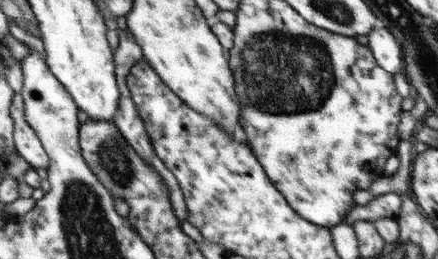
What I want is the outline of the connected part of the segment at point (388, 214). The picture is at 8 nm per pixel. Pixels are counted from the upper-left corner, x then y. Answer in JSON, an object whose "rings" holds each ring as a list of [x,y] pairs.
{"rings":[[[395,193],[375,196],[367,205],[353,206],[344,217],[344,222],[352,225],[356,220],[375,222],[380,218],[395,218],[400,211],[400,197]]]}

